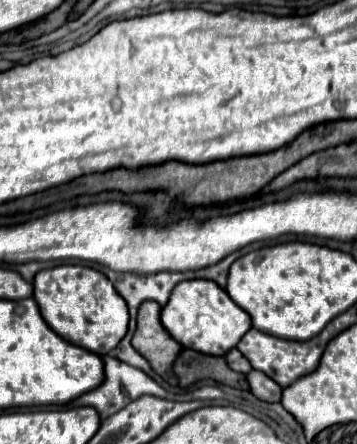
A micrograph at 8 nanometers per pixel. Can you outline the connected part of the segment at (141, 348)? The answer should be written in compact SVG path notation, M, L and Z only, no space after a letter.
M146 300L138 310L138 326L132 338L132 346L150 362L152 370L162 376L166 382L176 384L172 378L172 362L182 350L174 338L164 330L160 322L160 304L154 300Z

